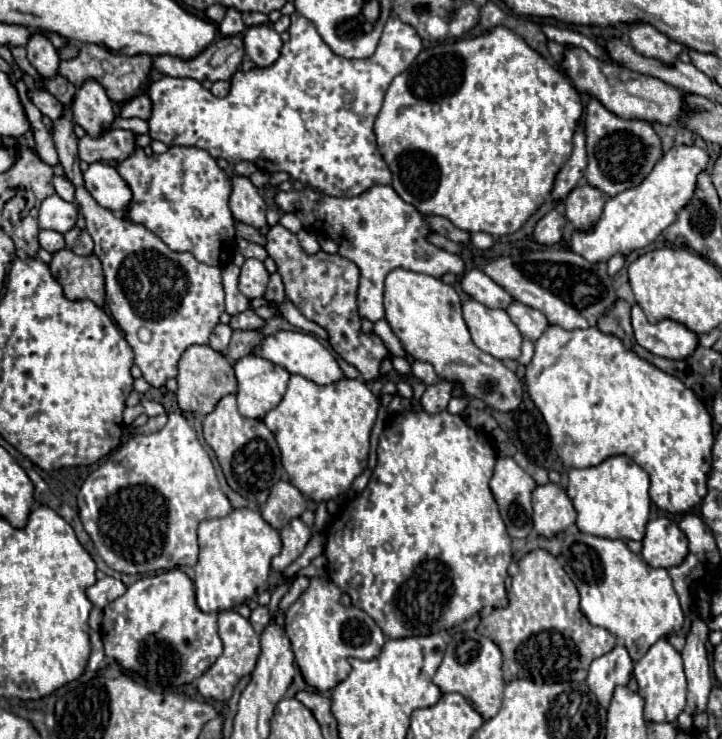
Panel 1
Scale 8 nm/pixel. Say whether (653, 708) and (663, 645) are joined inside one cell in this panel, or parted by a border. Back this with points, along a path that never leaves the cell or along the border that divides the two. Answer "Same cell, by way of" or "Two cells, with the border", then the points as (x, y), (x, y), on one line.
Same cell, by way of (650, 680), (657, 653)

